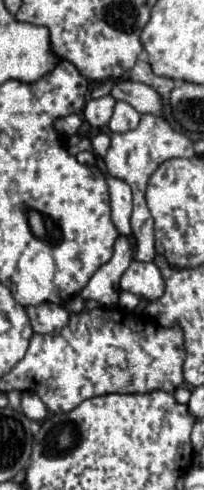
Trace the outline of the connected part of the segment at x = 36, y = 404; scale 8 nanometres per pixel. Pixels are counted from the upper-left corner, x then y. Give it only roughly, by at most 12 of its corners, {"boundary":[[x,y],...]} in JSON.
{"boundary":[[23,392],[21,410],[31,420],[43,420],[47,406],[35,392]]}

